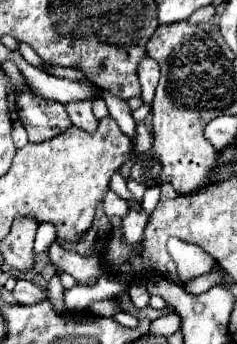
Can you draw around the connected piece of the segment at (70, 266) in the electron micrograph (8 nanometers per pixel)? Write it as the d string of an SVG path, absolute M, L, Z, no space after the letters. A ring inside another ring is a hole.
M52 242L52 246L48 248L48 256L52 266L58 272L66 272L70 276L74 276L78 282L86 282L92 276L100 276L104 272L104 264L100 256L80 256L76 252L64 250L58 242Z

